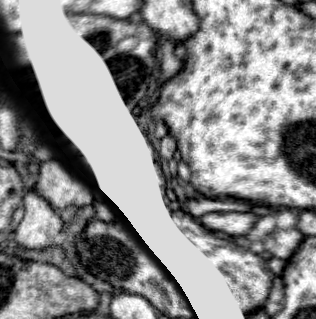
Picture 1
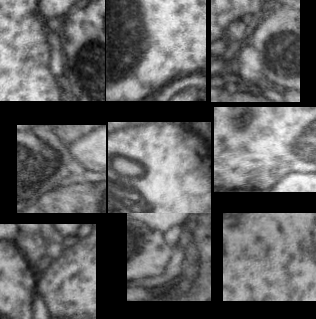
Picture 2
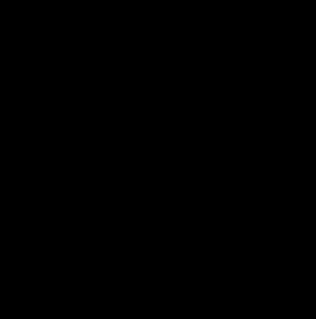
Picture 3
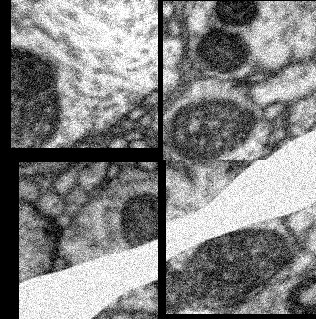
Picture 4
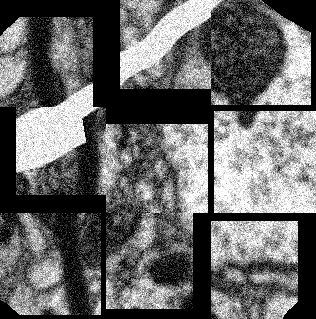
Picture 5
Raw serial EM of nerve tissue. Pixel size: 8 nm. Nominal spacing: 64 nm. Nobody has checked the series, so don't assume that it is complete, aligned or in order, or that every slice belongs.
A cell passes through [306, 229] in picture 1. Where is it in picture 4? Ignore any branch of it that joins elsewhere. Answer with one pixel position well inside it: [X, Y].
[23, 188]

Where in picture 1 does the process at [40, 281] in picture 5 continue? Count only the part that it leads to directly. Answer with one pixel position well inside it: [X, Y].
[39, 224]

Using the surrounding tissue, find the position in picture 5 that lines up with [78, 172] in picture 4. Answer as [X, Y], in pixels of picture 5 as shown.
[143, 27]

